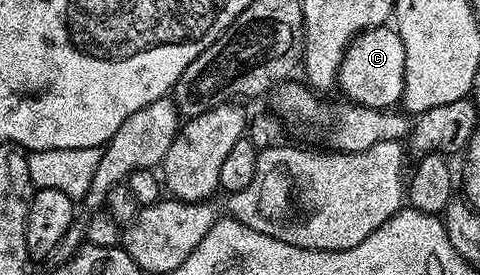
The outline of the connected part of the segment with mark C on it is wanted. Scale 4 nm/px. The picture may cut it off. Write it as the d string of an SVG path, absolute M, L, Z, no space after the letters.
M387 24L364 30L351 39L342 60L339 61L337 75L338 89L343 89L346 101L357 106L368 106L371 110L394 107L403 97L404 52L405 46L401 44L401 36Z

